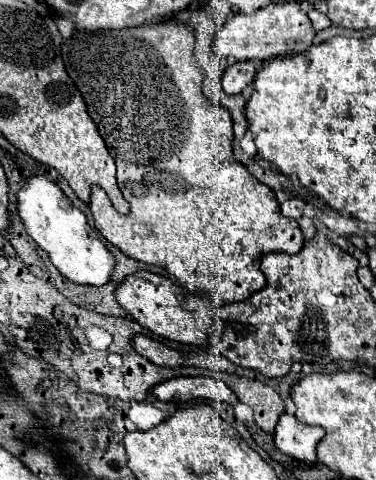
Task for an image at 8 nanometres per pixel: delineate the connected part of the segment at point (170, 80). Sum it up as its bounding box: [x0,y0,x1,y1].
[62,18,304,302]

